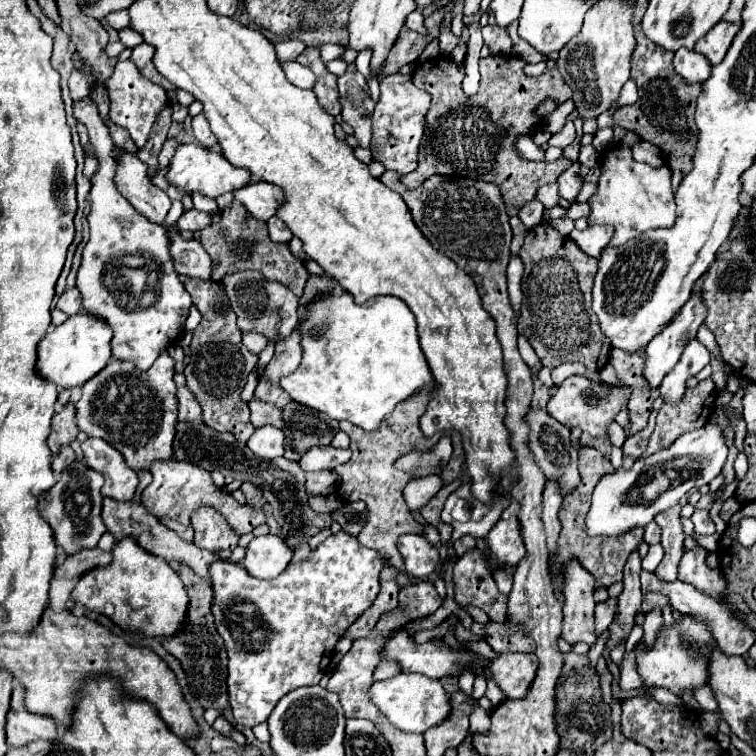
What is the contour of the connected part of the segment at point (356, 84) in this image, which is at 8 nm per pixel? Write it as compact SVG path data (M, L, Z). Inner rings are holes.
M346 71L338 77L338 91L342 103L342 119L354 129L360 147L370 145L372 137L372 109L374 101L368 95L366 77L360 71Z

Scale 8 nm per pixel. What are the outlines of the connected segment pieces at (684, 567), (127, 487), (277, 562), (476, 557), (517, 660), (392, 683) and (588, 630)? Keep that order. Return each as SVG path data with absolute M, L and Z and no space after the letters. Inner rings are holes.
M698 545L694 549L684 547L684 553L682 553L682 559L680 559L680 565L678 565L678 579L694 585L702 593L708 593L710 597L726 601L724 595L722 595L724 589L726 589L726 581L724 581L720 571L710 569L704 563L706 555L708 553L706 553L704 547L698 547Z
M86 439L82 451L86 465L104 475L102 495L116 501L132 501L138 475L124 463L122 455L102 439Z
M278 535L254 537L246 549L246 557L242 561L244 569L258 579L278 577L290 563L292 549L288 549L286 541Z
M470 551L454 565L454 597L458 605L478 605L482 611L494 611L492 621L506 619L506 595L502 595L484 563L482 553Z
M502 653L490 661L494 681L508 699L526 697L538 669L534 653Z
M400 673L386 681L376 681L370 687L370 699L378 705L378 709L396 725L400 731L406 733L426 733L430 727L436 727L446 721L450 713L450 697L440 685L440 681L418 675L418 673Z
M570 561L566 569L564 585L564 619L562 619L562 639L570 645L578 641L594 643L594 577L578 563Z

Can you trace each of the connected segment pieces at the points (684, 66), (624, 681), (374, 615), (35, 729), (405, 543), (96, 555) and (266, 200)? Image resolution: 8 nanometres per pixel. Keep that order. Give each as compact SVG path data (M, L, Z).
M678 49L674 53L674 69L688 85L704 83L710 77L710 67L710 61L696 51Z
M636 647L630 653L626 653L620 663L620 689L622 691L630 691L630 689L644 691L644 683L640 681L640 675L636 669Z
M388 569L384 575L382 575L382 581L380 581L380 595L378 599L374 601L374 605L366 611L366 617L370 621L376 621L382 613L394 609L398 605L398 583L396 583L396 569Z
M14 679L12 701L6 721L6 743L10 747L22 747L36 739L56 739L56 723L50 717L28 713L24 707L24 687Z
M402 535L396 543L408 575L424 579L436 569L438 551L422 535Z
M84 549L76 555L62 559L62 565L56 567L49 589L49 603L55 612L70 608L69 596L84 573L94 567L104 567L112 563L112 553L102 549Z
M252 181L250 185L234 191L234 197L244 203L248 213L258 221L268 221L274 217L276 209L284 203L284 193L280 193L280 187L264 181Z

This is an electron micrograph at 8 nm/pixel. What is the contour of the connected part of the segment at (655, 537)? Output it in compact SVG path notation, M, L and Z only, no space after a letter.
M652 521L644 527L644 541L648 545L654 545L654 543L660 543L660 527Z

